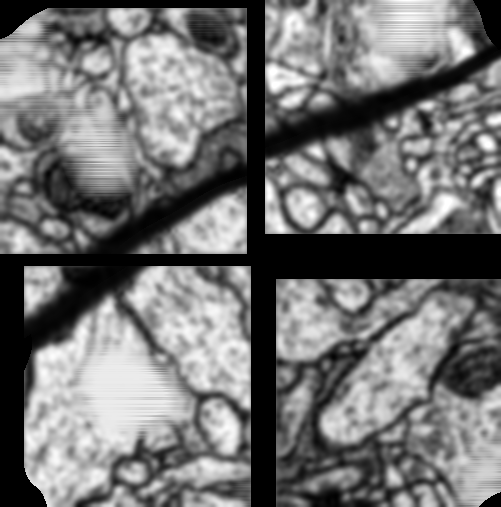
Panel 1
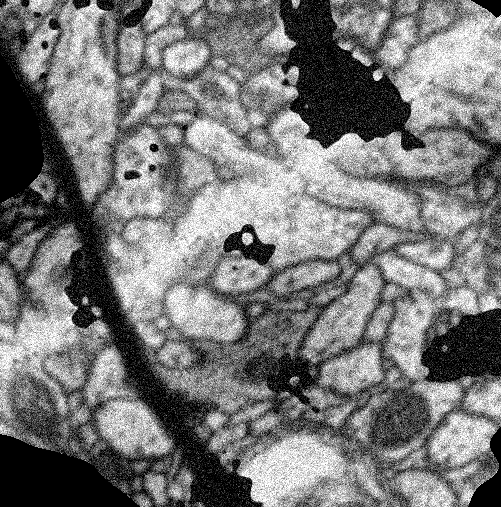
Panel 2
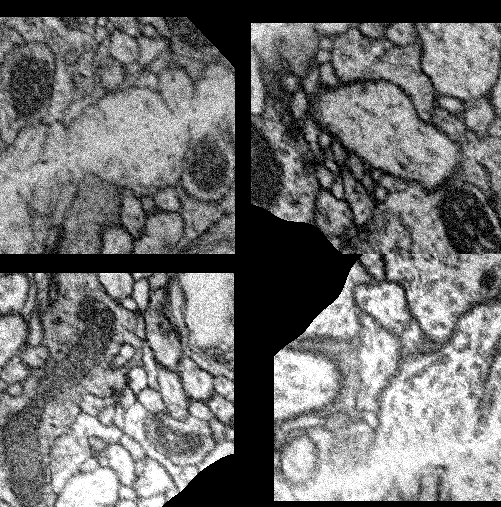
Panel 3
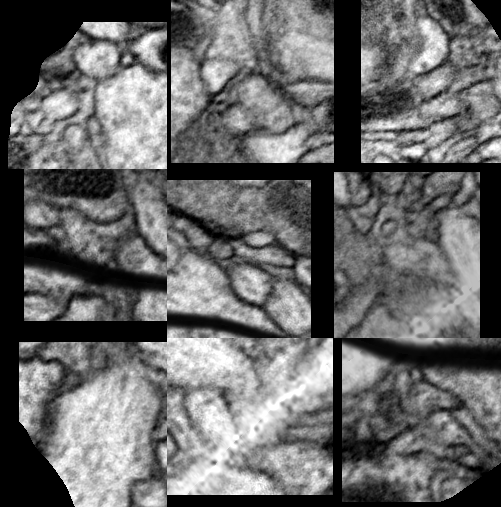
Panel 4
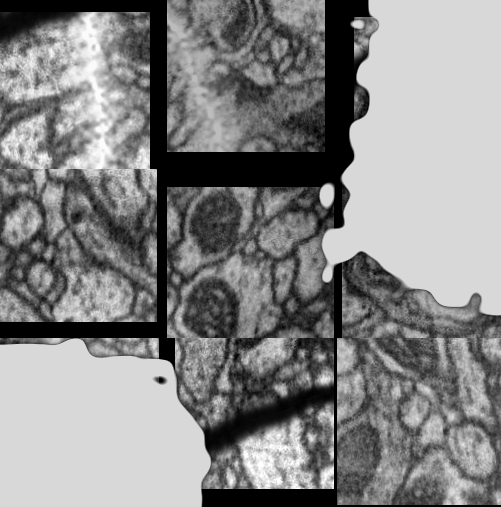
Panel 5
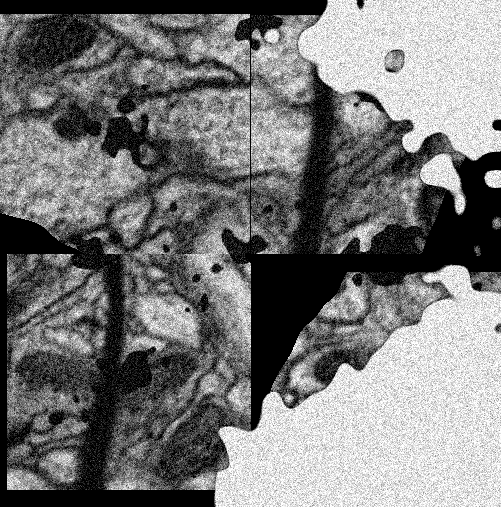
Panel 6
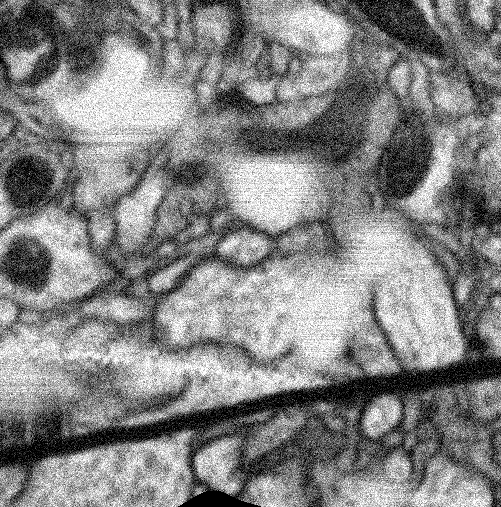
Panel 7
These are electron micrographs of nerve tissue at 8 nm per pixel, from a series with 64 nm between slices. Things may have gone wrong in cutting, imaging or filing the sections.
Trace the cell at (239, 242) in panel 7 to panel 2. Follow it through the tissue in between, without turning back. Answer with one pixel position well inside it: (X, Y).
(236, 275)

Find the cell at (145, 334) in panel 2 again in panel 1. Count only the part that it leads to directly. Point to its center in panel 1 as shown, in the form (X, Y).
(367, 229)

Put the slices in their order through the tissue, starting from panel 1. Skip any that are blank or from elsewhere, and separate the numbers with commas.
1, 4, 6, 3, 7, 5, 2

